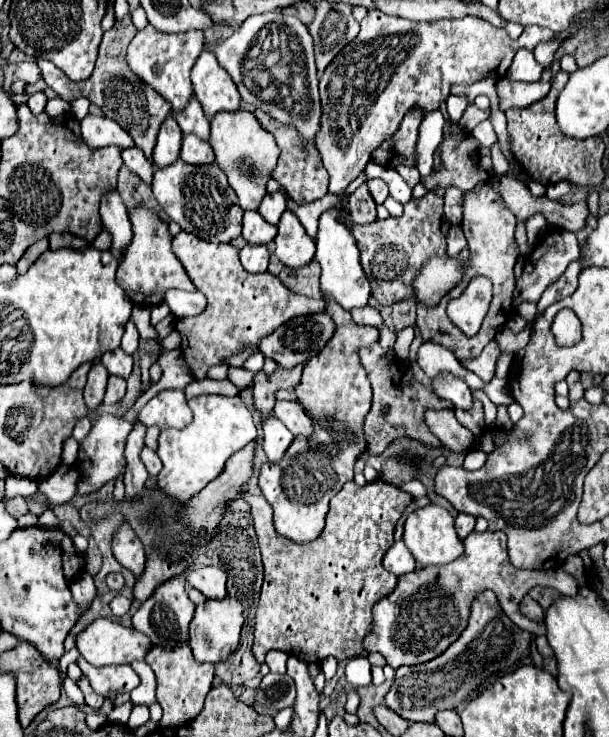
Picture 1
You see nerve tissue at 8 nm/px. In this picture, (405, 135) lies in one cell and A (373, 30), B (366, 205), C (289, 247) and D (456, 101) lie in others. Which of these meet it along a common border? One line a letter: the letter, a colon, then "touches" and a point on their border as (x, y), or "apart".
A: touches (401, 120)
B: apart
C: apart
D: apart

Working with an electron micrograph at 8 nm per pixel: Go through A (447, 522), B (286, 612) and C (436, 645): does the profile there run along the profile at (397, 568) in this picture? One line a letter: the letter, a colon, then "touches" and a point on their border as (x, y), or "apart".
A: touches (410, 552)
B: touches (383, 563)
C: touches (408, 572)

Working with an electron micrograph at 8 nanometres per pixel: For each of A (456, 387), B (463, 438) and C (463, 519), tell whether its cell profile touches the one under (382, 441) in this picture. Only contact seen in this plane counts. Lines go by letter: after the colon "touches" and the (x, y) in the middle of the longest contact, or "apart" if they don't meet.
A: touches (442, 398)
B: touches (428, 426)
C: apart

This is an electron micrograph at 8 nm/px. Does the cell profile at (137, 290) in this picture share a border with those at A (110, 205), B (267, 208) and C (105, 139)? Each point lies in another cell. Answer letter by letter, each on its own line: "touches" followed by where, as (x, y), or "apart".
A: touches (131, 237)
B: apart
C: apart

